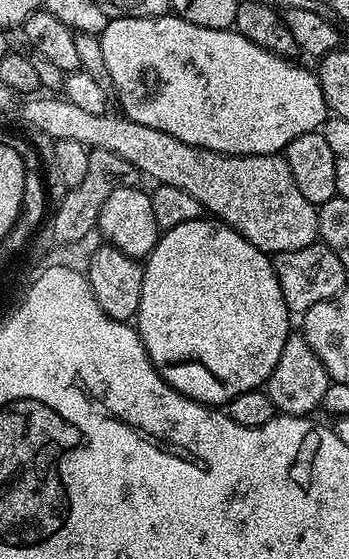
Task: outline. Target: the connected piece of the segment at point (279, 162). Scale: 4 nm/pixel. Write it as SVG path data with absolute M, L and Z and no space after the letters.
M44 94L41 100L32 100L36 98L28 98L24 105L20 108L20 116L26 123L32 124L32 128L36 132L41 132L44 136L49 136L49 141L65 140L66 142L82 142L89 150L101 148L102 150L110 150L110 154L118 154L118 158L126 158L126 162L130 162L130 166L134 166L145 177L148 176L152 182L156 184L165 184L166 186L178 186L178 190L186 190L186 194L194 194L194 198L198 198L198 202L203 206L205 213L211 214L215 219L223 220L224 223L230 225L238 234L242 234L242 238L246 238L246 242L250 242L254 246L258 246L258 250L275 254L278 252L289 252L290 250L302 250L306 246L317 243L320 234L320 213L317 205L311 204L306 198L306 194L302 194L302 190L298 190L298 182L294 182L294 174L290 174L290 166L284 161L283 155L274 156L228 156L225 152L215 152L214 150L206 150L198 146L190 146L186 142L178 142L178 138L174 138L170 134L162 134L162 130L154 130L154 126L142 126L142 122L134 122L128 116L117 114L112 116L108 112L102 114L90 114L86 110L81 110L79 106L74 106L74 102L61 98L56 94Z

